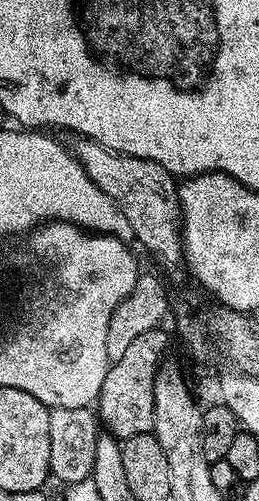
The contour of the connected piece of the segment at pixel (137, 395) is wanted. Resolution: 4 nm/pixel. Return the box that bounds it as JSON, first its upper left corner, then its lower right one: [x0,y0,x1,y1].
[97,330,167,441]

